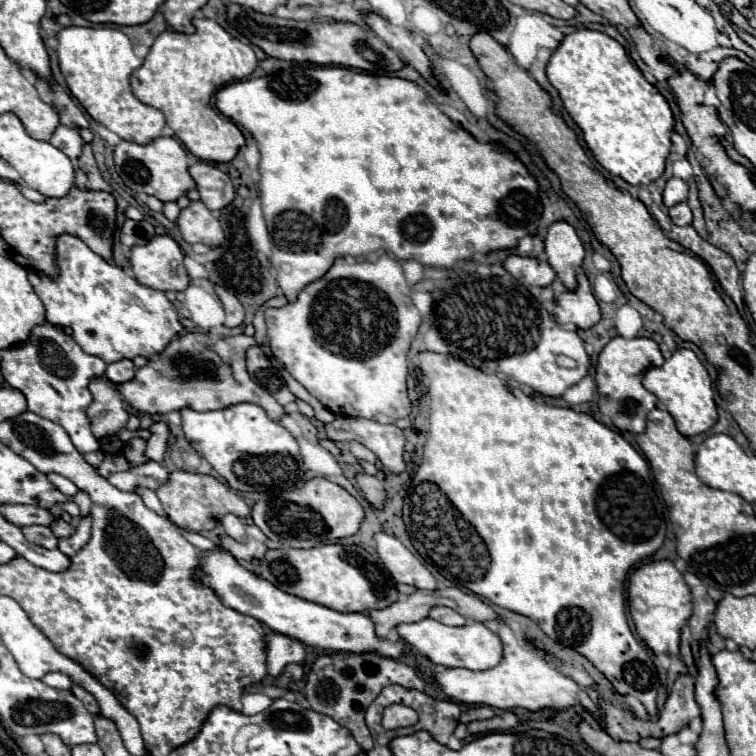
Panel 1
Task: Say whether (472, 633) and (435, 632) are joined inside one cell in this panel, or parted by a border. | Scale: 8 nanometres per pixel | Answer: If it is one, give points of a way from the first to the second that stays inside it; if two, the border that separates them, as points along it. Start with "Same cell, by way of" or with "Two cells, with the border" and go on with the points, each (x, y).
Same cell, by way of (454, 632)

